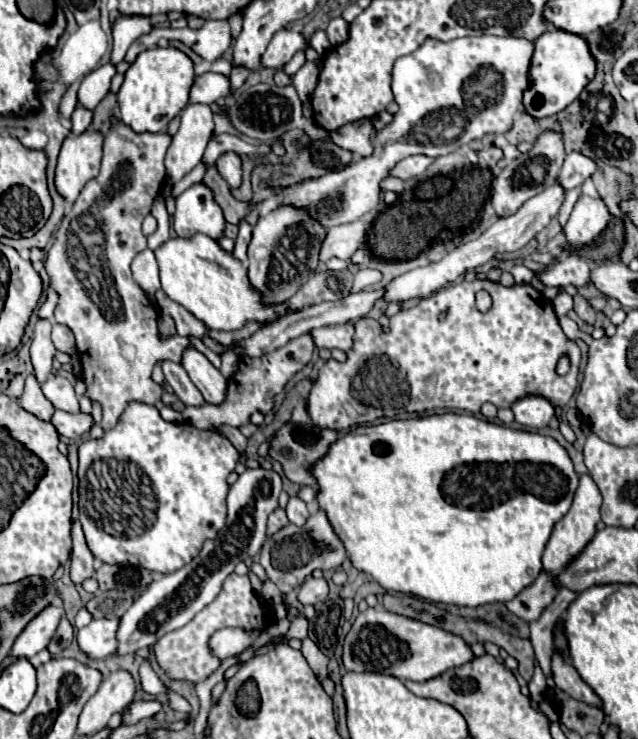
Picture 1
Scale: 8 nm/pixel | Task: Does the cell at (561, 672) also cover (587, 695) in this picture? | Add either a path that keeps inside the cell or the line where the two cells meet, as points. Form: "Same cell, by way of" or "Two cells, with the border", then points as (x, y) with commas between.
Same cell, by way of (586, 692)

